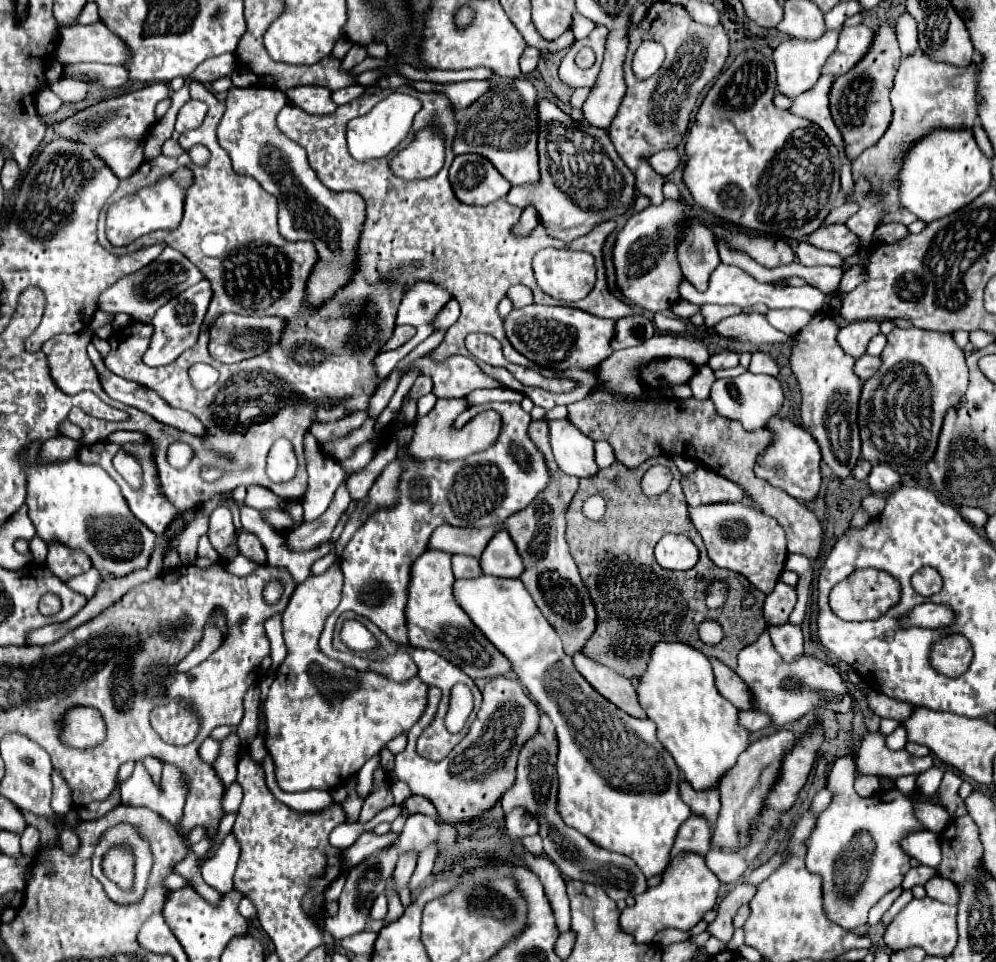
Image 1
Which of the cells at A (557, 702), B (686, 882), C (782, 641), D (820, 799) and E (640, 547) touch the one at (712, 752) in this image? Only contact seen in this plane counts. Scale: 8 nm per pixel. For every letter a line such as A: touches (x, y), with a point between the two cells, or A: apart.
A: touches (663, 746)
B: apart
C: apart
D: apart
E: touches (671, 641)

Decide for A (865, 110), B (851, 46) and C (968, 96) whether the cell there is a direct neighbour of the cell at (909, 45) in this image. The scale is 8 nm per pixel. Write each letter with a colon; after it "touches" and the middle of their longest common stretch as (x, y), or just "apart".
A: touches (897, 38)
B: apart
C: touches (909, 55)

